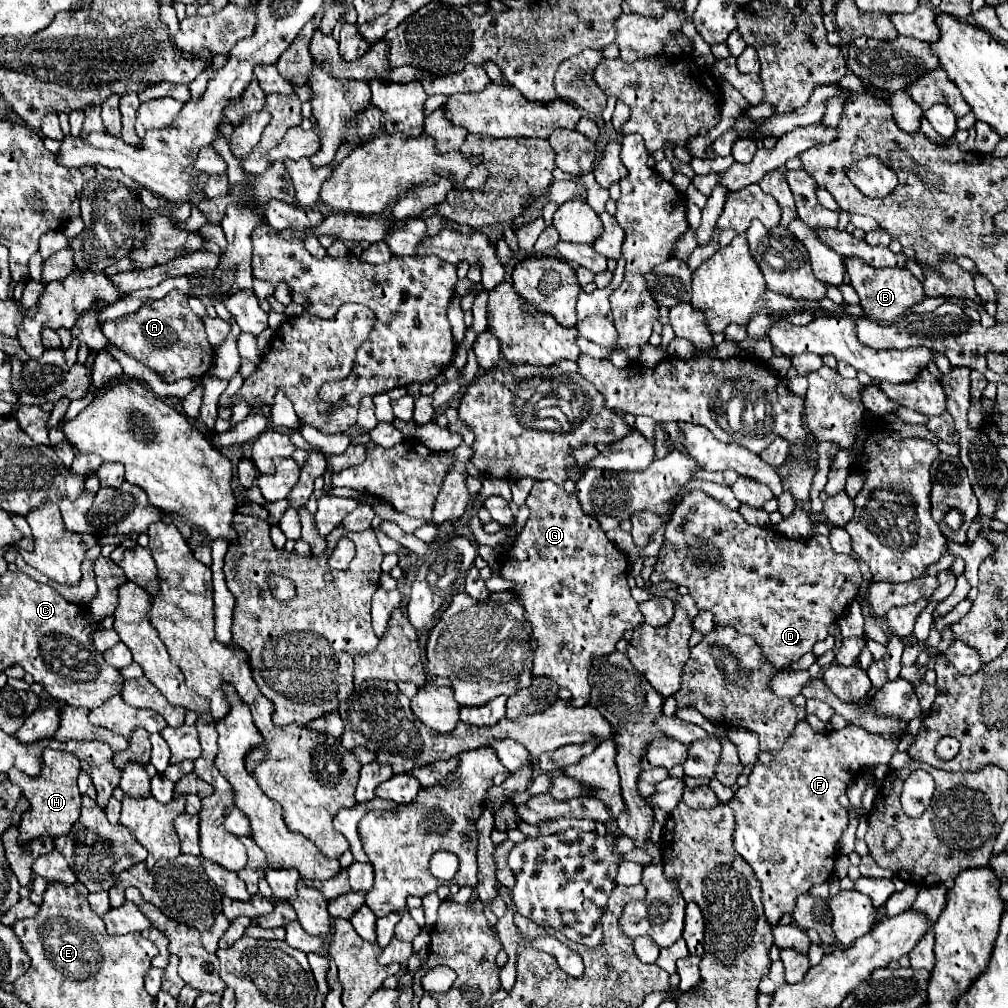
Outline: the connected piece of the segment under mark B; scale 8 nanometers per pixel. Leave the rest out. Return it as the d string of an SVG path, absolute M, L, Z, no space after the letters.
M848 257L844 261L844 265L846 265L848 277L850 277L850 285L854 287L854 291L860 297L862 309L874 321L884 321L884 323L890 321L892 323L900 315L904 315L910 305L914 305L914 303L918 303L918 301L924 299L924 289L920 285L920 281L908 269L898 269L898 267L876 269L876 267L866 265L858 257Z

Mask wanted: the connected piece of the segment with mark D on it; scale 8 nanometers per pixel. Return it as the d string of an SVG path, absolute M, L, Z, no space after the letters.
M692 489L680 499L668 519L664 543L650 581L674 581L686 587L698 609L706 609L714 615L716 627L734 627L738 633L754 637L764 653L764 661L776 669L786 669L792 661L812 651L816 641L828 637L828 625L838 621L846 605L854 601L862 585L862 573L852 557L832 553L828 537L824 535L814 535L804 541L786 539L774 529L746 523L738 511L730 511L704 491Z

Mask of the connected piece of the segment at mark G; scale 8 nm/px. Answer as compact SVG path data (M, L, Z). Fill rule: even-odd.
M536 481L526 499L526 505L530 509L530 519L514 537L512 547L506 551L500 577L516 583L512 593L516 595L516 601L524 605L524 617L532 623L532 631L538 641L532 675L552 677L552 681L572 693L572 705L584 707L590 697L588 671L592 659L596 655L612 653L624 631L636 629L636 625L644 623L638 603L630 595L630 587L624 577L628 559L606 537L600 525L580 509L576 495L568 495L554 481Z

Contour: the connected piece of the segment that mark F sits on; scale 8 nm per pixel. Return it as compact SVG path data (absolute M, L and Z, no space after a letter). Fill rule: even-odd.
M798 721L796 723L796 729L792 731L792 735L788 737L788 741L784 743L784 747L778 751L778 753L760 753L758 755L758 763L754 765L752 773L748 775L748 785L746 787L740 787L732 801L728 803L734 811L734 817L736 817L736 829L734 829L734 849L740 857L744 857L744 861L754 869L754 875L756 879L762 883L762 905L764 905L764 915L766 915L766 921L770 925L776 925L780 921L780 917L784 913L792 913L794 909L794 901L800 893L808 893L808 889L816 883L824 883L832 877L834 873L834 861L836 861L836 847L838 847L838 841L842 837L842 831L844 827L848 825L848 811L838 803L838 797L846 793L846 787L854 781L854 777L864 771L867 767L876 765L888 765L892 755L896 753L898 749L898 739L892 737L892 739L886 739L886 737L880 737L880 735L874 735L874 733L868 733L864 731L860 725L854 725L854 723L848 723L844 729L840 731L830 731L830 733L816 733L810 729L810 725L806 721Z

